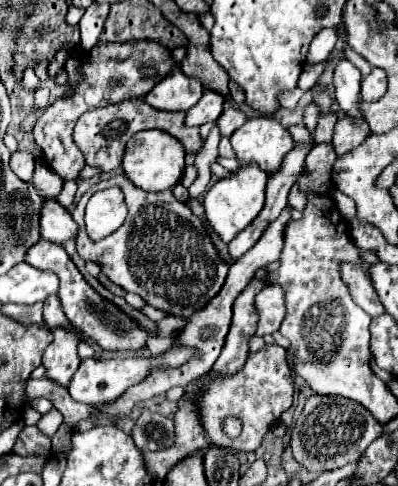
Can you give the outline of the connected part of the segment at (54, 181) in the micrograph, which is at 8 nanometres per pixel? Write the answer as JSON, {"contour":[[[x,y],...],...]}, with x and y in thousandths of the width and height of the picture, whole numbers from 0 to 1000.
{"contour":[[[108,327],[88,331],[88,360],[83,360],[78,377],[118,409],[133,409],[158,385],[153,364],[143,364],[143,356],[133,356],[133,348],[123,348],[123,340]]]}

